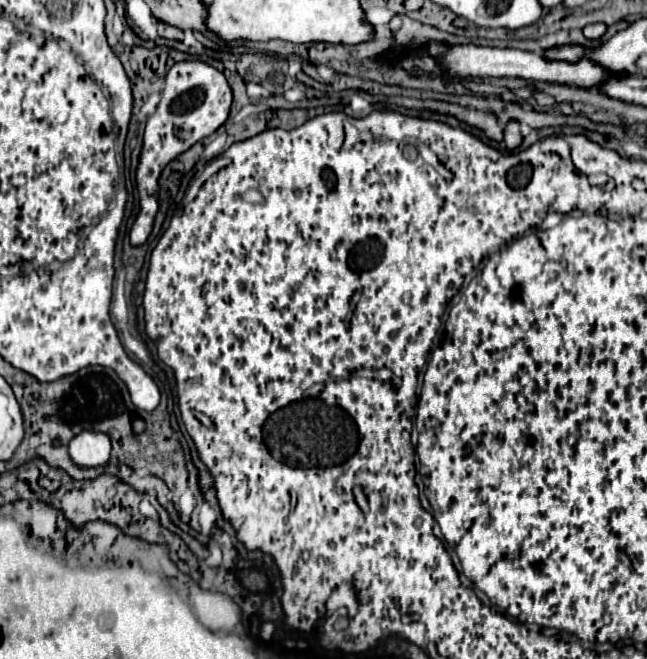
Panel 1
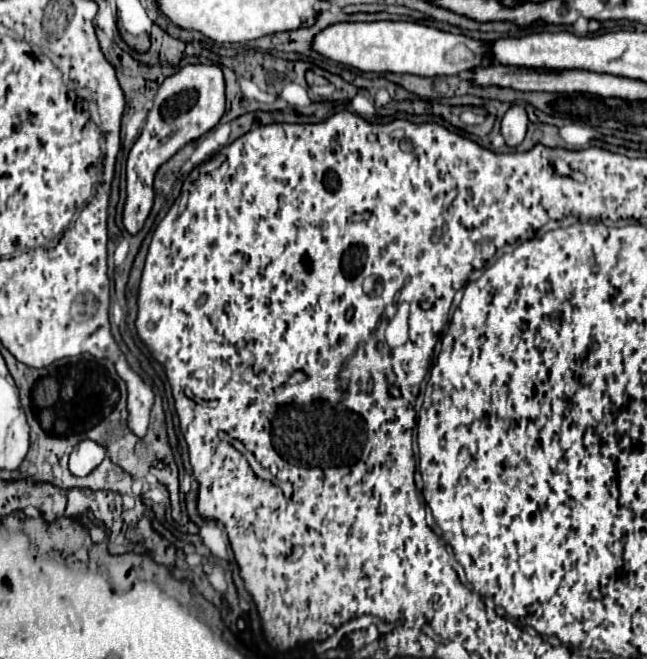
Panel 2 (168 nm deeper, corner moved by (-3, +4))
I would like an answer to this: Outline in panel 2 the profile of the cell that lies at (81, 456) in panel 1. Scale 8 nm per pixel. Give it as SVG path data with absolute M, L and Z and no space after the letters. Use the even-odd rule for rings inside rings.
M83 440L73 448L73 452L69 456L69 472L73 476L87 476L101 464L103 458L105 458L103 446L95 444L91 440Z

